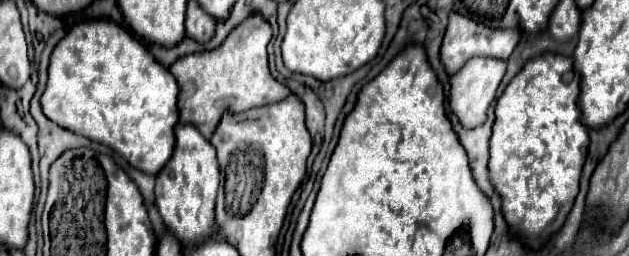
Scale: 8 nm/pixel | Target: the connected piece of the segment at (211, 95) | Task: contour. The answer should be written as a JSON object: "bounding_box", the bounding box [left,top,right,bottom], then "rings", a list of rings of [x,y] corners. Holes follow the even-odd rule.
{"bounding_box":[169,16,291,140],"rings":[[[251,16],[243,24],[239,24],[223,42],[223,46],[201,52],[189,54],[177,60],[169,72],[175,76],[179,84],[179,122],[193,124],[199,132],[211,140],[213,130],[217,128],[225,110],[231,114],[241,114],[251,108],[261,108],[265,104],[285,100],[291,90],[279,84],[271,72],[267,62],[267,46],[271,42],[271,26],[263,22],[261,16]],[[225,102],[239,102],[239,104],[225,104]]]}

